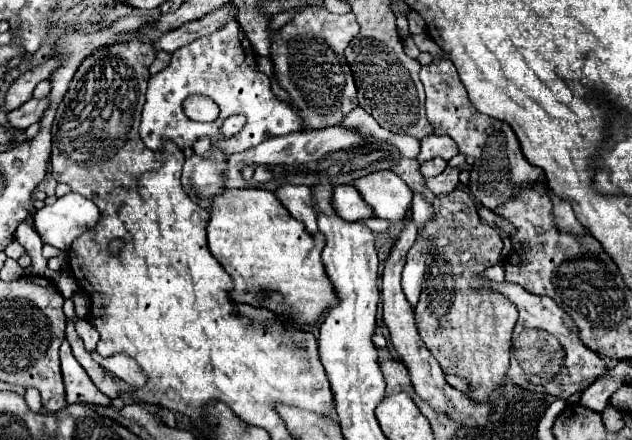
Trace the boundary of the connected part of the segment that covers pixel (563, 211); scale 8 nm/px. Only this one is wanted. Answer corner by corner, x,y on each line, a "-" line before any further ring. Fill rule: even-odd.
552,195
552,201
554,201
554,217
556,217
556,225
560,231
568,231
568,233
574,233
574,235
584,235
584,227
578,223
570,203
558,199
556,195

